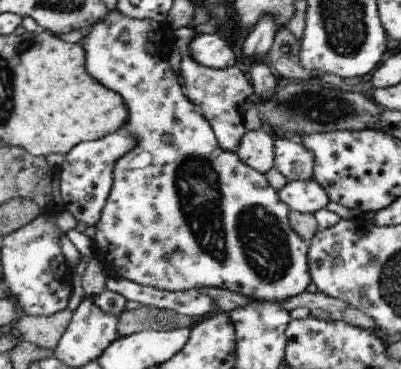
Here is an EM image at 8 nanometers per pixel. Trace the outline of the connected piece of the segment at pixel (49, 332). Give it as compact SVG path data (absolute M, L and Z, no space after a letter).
M66 308L49 317L24 315L17 320L16 327L24 341L32 342L40 348L55 349L56 345L60 344L72 318L73 312Z

